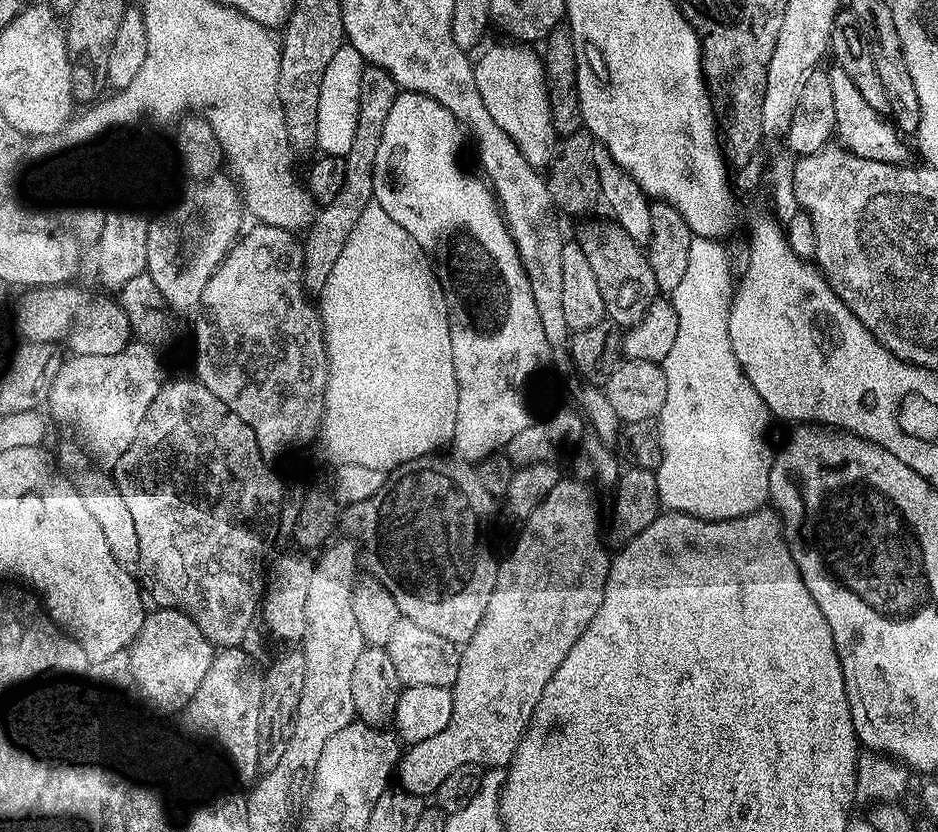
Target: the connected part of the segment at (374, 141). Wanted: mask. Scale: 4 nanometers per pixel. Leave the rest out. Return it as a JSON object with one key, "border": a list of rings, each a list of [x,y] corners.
{"border":[[[367,65],[361,77],[358,89],[358,126],[354,126],[354,143],[344,155],[346,162],[346,182],[342,182],[342,190],[334,202],[323,205],[315,213],[314,221],[303,237],[304,245],[304,291],[318,294],[322,286],[326,286],[326,278],[330,278],[330,270],[334,270],[342,250],[346,246],[346,238],[358,226],[358,218],[362,218],[362,210],[374,202],[374,158],[378,154],[378,146],[382,143],[382,129],[386,126],[386,117],[394,102],[401,94],[401,88],[380,67]]]}

